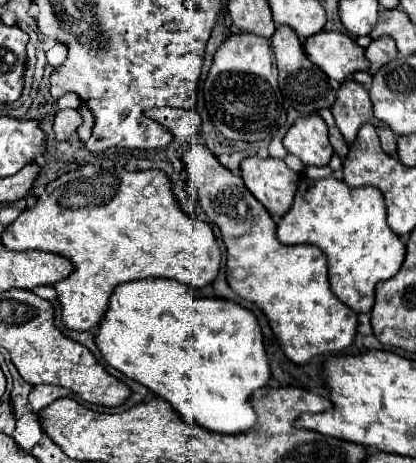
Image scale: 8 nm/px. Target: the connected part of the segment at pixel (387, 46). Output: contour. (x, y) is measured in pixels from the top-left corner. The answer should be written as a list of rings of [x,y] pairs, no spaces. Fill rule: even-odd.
[[[380,37],[380,39],[372,41],[370,47],[366,49],[366,57],[368,57],[368,61],[370,61],[370,73],[376,75],[376,71],[378,71],[382,65],[390,63],[392,59],[396,59],[396,55],[398,55],[398,51],[396,51],[394,39],[390,39],[390,37]]]

